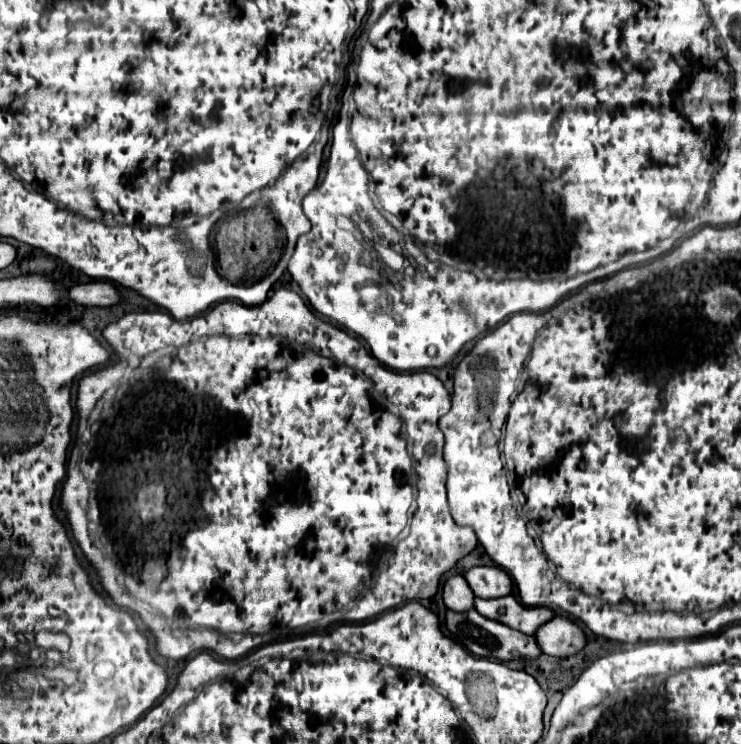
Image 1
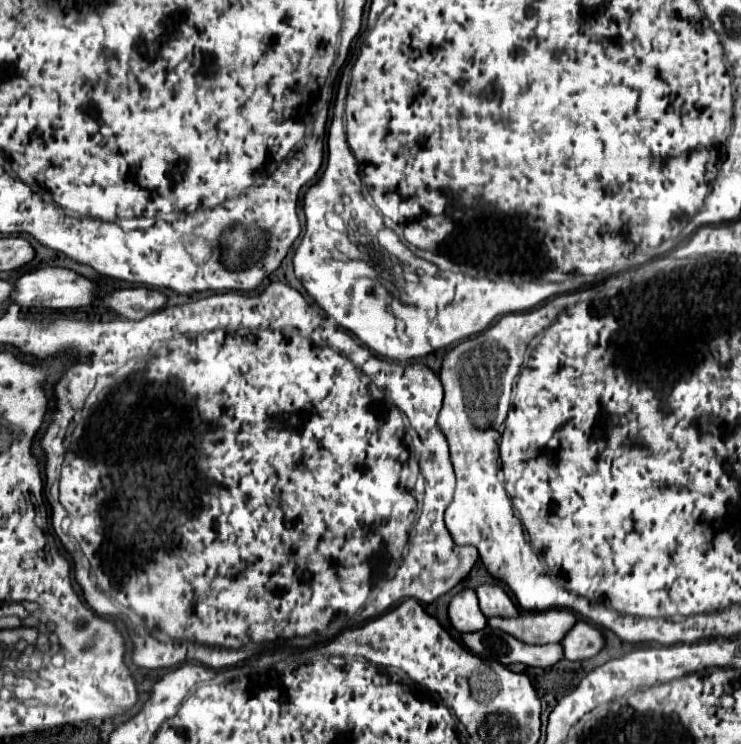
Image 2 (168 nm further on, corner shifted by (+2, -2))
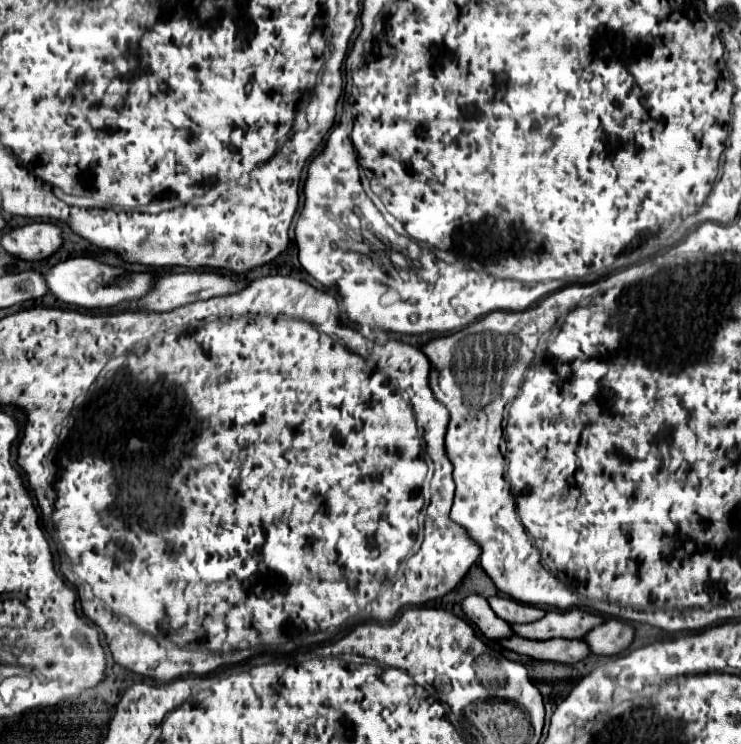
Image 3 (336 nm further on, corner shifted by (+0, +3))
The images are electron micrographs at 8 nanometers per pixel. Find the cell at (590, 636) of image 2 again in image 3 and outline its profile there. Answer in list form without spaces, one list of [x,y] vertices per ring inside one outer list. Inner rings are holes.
[[[607,619],[603,625],[591,629],[585,635],[585,641],[591,647],[591,653],[597,655],[617,655],[625,651],[635,637],[635,627],[621,619]]]

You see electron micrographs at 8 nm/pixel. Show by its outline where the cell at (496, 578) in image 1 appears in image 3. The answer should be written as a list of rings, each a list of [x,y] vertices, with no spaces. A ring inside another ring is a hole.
[[[505,595],[491,597],[489,605],[507,623],[533,623],[545,615],[543,609],[539,609],[535,605],[523,605],[521,601],[515,601],[515,599],[505,597]]]

